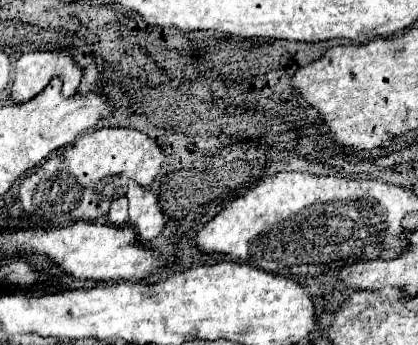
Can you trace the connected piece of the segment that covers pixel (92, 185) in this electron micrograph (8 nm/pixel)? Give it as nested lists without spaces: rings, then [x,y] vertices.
[[[101,128],[94,133],[82,134],[76,138],[74,145],[60,149],[48,161],[38,165],[38,169],[34,169],[26,179],[22,179],[18,197],[24,211],[44,219],[52,227],[66,227],[68,223],[76,221],[98,221],[108,213],[108,207],[114,199],[126,195],[128,181],[138,181],[144,187],[148,187],[156,179],[162,161],[164,153],[160,145],[146,133],[129,128]]]

